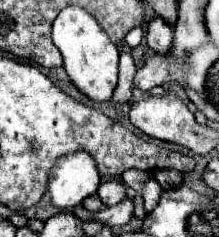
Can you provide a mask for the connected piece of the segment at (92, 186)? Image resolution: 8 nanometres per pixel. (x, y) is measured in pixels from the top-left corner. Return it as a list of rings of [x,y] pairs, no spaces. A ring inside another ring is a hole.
[[[83,150],[57,160],[49,174],[51,202],[61,210],[71,210],[87,196],[95,194],[101,184],[101,174],[91,154]]]

